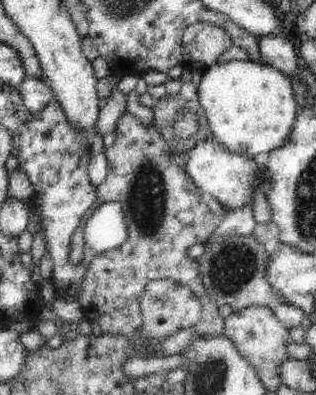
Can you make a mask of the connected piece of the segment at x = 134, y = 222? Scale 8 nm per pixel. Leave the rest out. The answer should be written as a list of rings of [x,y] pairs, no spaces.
[[[125,114],[117,124],[116,140],[110,144],[109,148],[105,148],[105,154],[108,161],[106,180],[96,189],[94,204],[81,216],[79,226],[70,240],[69,261],[75,265],[83,262],[85,226],[90,215],[94,214],[102,204],[120,202],[120,205],[123,206],[128,236],[126,242],[118,246],[117,250],[100,253],[89,262],[88,268],[82,276],[82,290],[78,296],[82,311],[84,311],[84,318],[90,323],[98,322],[101,330],[111,336],[134,338],[142,326],[141,297],[146,286],[154,280],[172,279],[189,286],[194,291],[194,295],[199,297],[200,304],[202,304],[202,316],[196,324],[170,334],[166,338],[163,350],[136,350],[135,354],[142,356],[142,358],[172,356],[172,354],[179,353],[177,348],[187,347],[198,337],[214,337],[223,334],[224,317],[220,316],[219,305],[208,295],[196,259],[186,254],[186,250],[191,246],[206,243],[220,225],[220,217],[210,211],[208,204],[202,197],[202,192],[196,187],[192,177],[186,171],[188,153],[170,150],[168,143],[161,137],[154,123],[145,127],[138,118]]]

